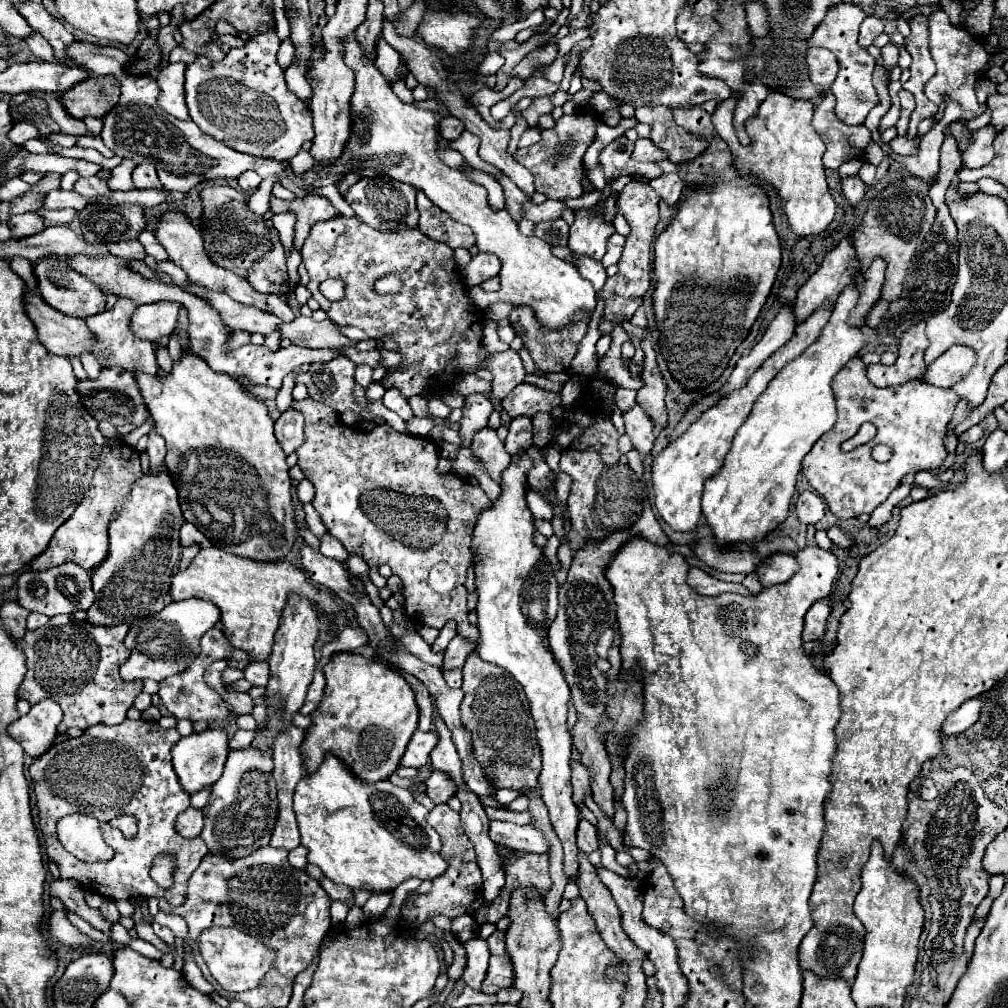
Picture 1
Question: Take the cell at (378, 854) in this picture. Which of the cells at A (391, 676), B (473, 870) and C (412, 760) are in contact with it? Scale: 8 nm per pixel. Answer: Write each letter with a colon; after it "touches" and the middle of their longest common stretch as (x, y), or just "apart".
A: touches (348, 765)
B: touches (440, 846)
C: apart

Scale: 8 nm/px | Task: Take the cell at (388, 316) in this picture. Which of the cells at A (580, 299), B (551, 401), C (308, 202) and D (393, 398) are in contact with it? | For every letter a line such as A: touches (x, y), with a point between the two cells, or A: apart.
A: touches (472, 302)
B: touches (512, 390)
C: touches (311, 227)
D: touches (399, 391)

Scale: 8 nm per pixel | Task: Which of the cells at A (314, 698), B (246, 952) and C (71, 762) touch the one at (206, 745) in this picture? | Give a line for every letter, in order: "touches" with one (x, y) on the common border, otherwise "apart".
A: apart
B: apart
C: touches (175, 771)

